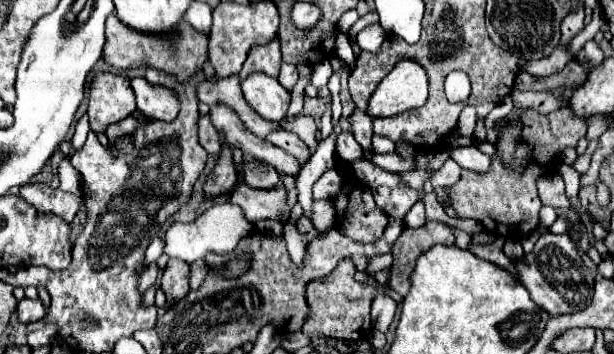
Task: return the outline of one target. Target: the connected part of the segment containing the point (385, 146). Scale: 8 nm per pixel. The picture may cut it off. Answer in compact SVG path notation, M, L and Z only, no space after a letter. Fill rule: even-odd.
M374 134L372 137L371 149L375 154L391 153L395 151L396 145L388 138Z

